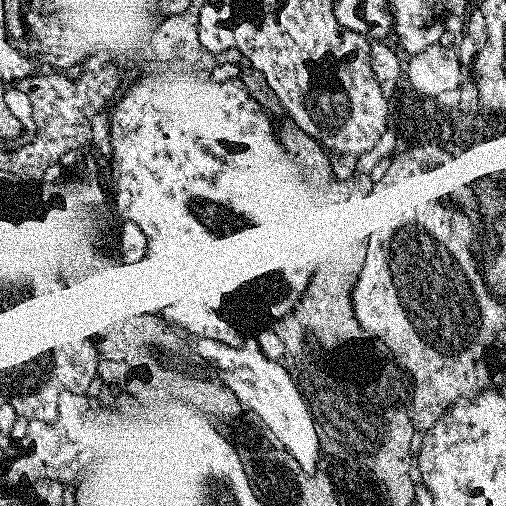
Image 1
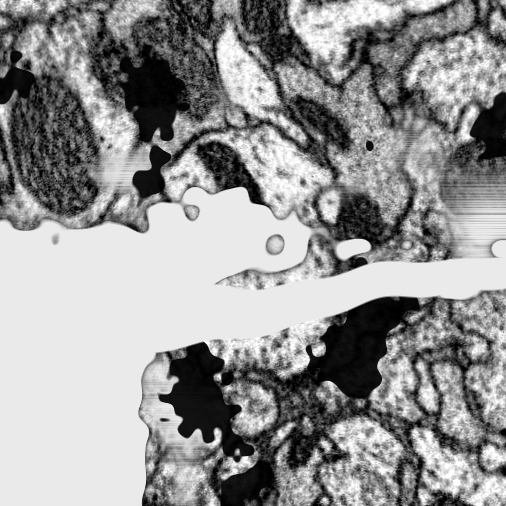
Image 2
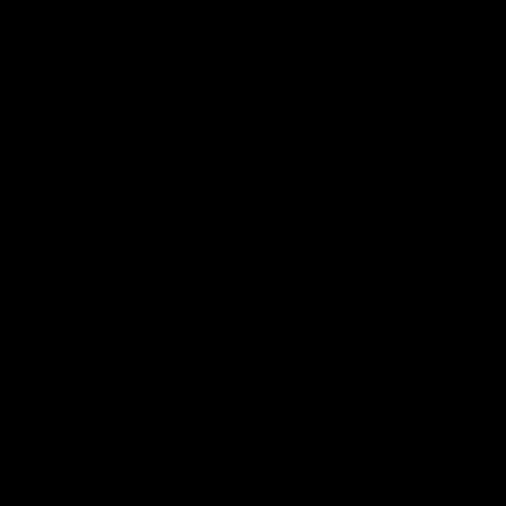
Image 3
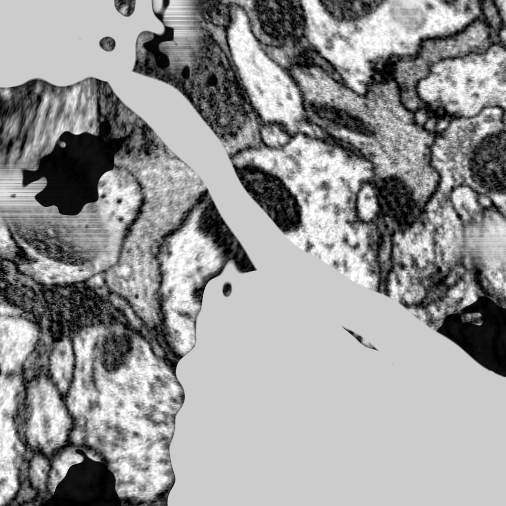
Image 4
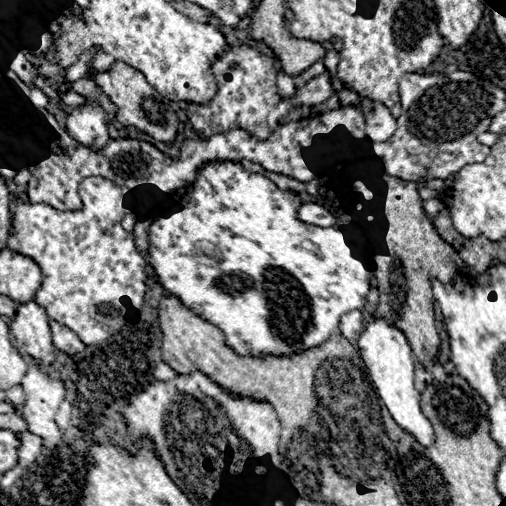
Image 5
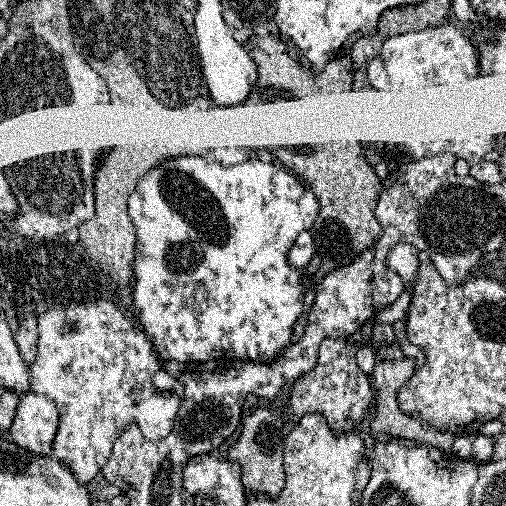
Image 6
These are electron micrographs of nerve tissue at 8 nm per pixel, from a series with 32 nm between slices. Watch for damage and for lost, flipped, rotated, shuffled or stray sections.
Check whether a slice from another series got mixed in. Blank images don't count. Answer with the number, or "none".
none

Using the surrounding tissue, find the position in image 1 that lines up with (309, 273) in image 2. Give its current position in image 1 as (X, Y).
(134, 161)

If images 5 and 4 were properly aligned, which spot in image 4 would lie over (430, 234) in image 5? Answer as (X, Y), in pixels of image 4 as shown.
(396, 108)

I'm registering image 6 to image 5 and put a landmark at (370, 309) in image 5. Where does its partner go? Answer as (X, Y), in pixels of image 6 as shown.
(254, 150)

